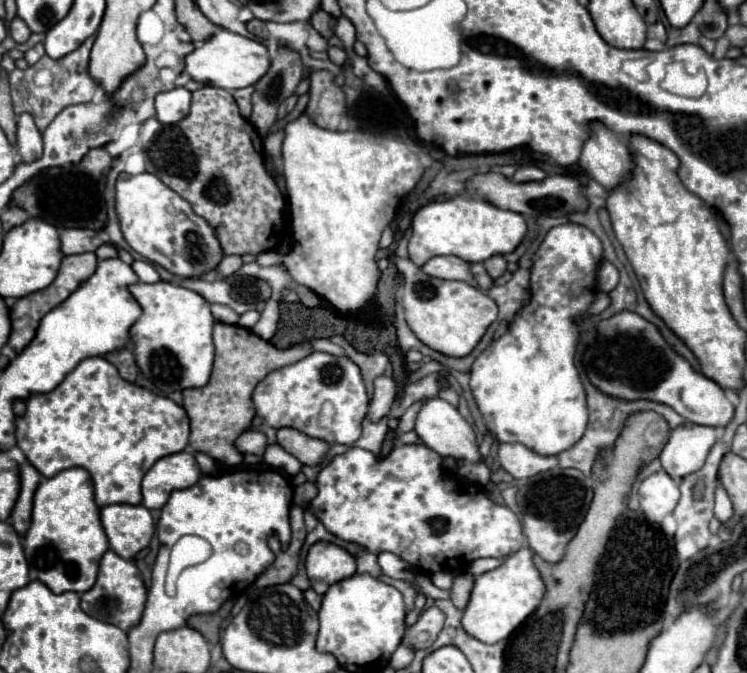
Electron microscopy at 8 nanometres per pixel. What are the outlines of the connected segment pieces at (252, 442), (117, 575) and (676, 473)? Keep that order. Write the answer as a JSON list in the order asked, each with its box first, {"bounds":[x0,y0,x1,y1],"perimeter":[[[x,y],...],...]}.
[{"bounds":[236,430,266,456],"perimeter":[[[248,430],[236,440],[236,448],[242,454],[256,454],[262,456],[266,450],[266,434],[258,430]]]},{"bounds":[82,550,146,632],"perimeter":[[[108,550],[100,562],[96,586],[82,594],[82,610],[102,622],[120,626],[124,632],[128,632],[140,622],[144,604],[146,604],[146,586],[142,582],[140,570],[134,566],[132,560],[124,560],[116,552]]]},{"bounds":[660,424,716,480],"perimeter":[[[680,424],[670,432],[670,440],[660,454],[660,462],[664,472],[668,472],[674,480],[680,480],[688,474],[698,472],[710,448],[716,444],[716,430],[710,426],[696,424]]]}]

